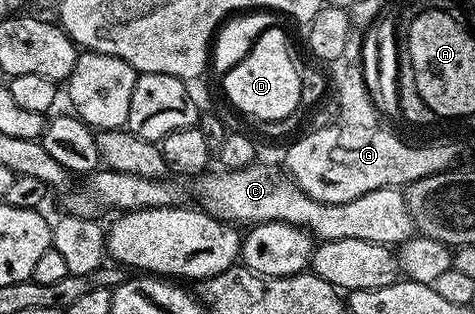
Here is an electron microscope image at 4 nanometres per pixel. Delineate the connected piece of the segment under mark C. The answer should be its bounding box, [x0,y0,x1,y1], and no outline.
[199,163,414,247]

